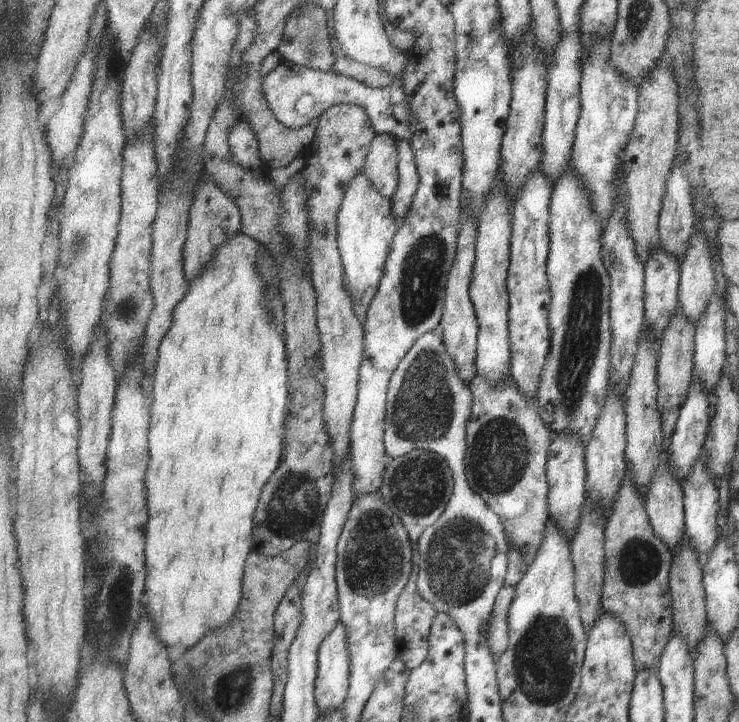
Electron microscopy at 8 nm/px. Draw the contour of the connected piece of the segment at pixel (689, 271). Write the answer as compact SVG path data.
M695 231L692 238L689 239L688 250L679 260L679 310L688 321L692 322L694 328L696 328L696 324L704 314L708 304L712 302L713 294L715 294L713 263L703 236L701 231Z

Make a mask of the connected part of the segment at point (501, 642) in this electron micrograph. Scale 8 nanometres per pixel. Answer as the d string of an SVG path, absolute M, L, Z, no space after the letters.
M503 586L491 612L492 618L488 626L487 639L497 664L502 654L508 650L510 643L508 614L515 588L515 586Z

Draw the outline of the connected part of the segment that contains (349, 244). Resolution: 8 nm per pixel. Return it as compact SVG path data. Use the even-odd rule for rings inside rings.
M365 168L347 184L338 212L338 244L347 276L347 288L354 300L354 311L363 323L368 308L379 292L386 262L399 225L392 213L392 201L368 179Z

